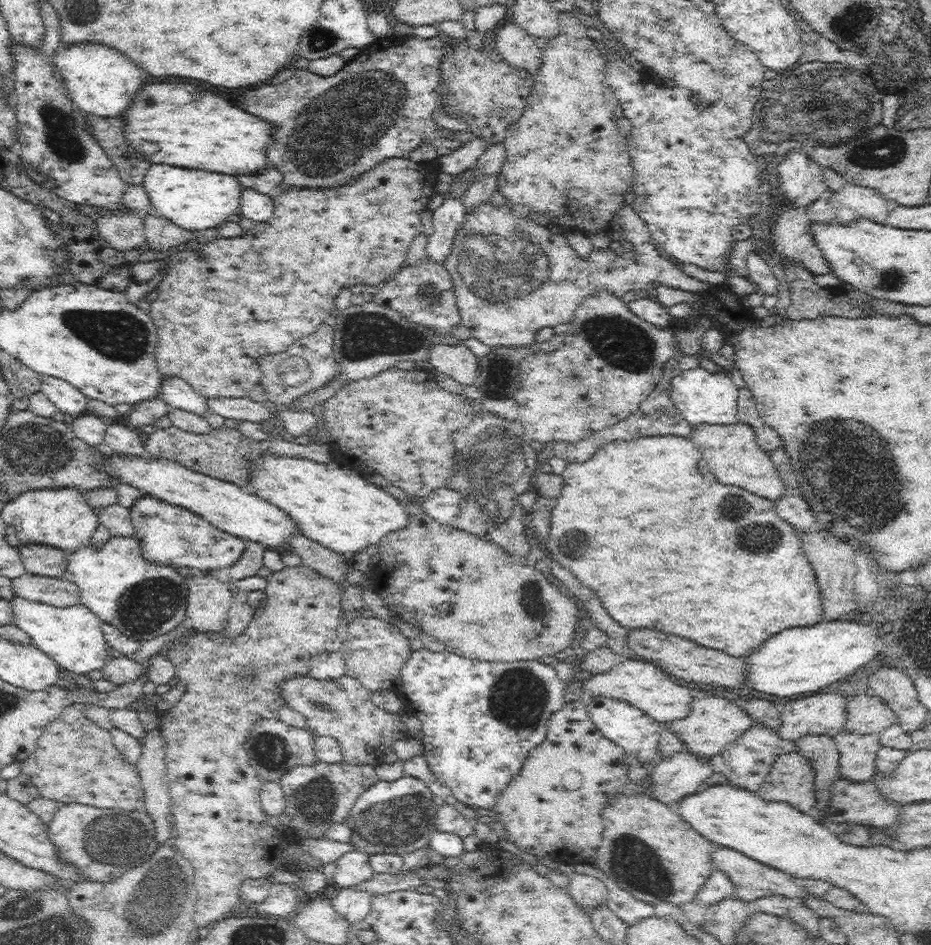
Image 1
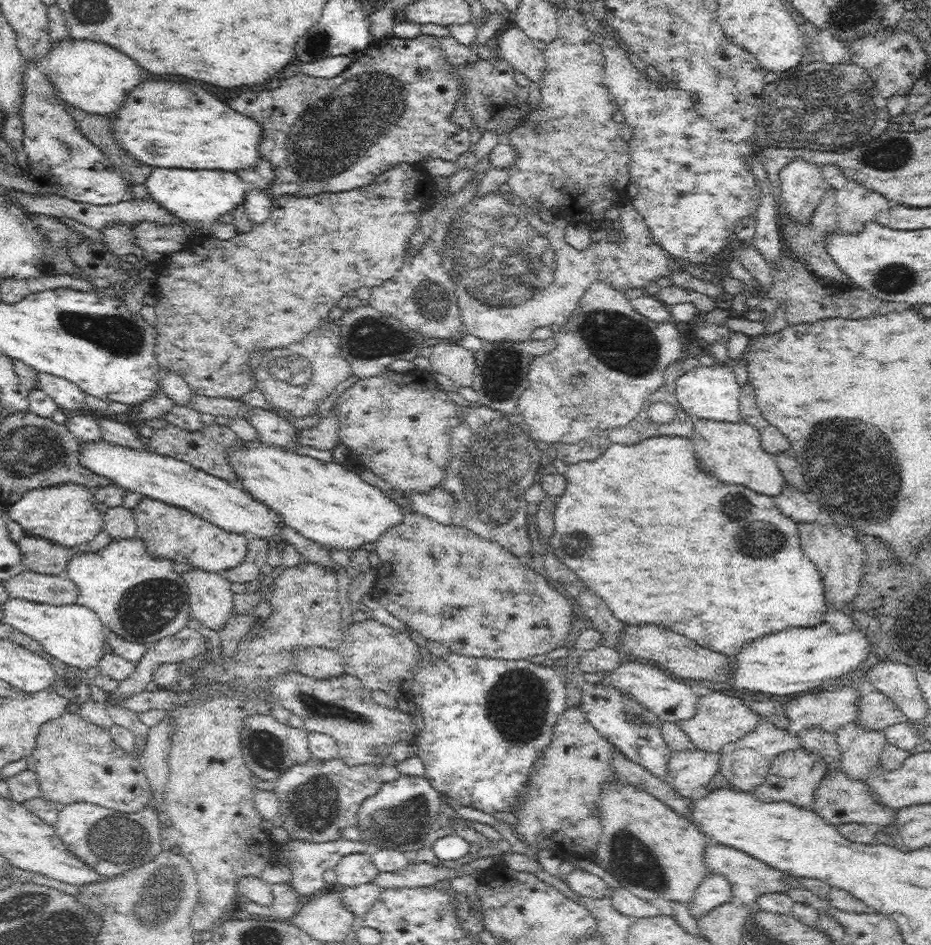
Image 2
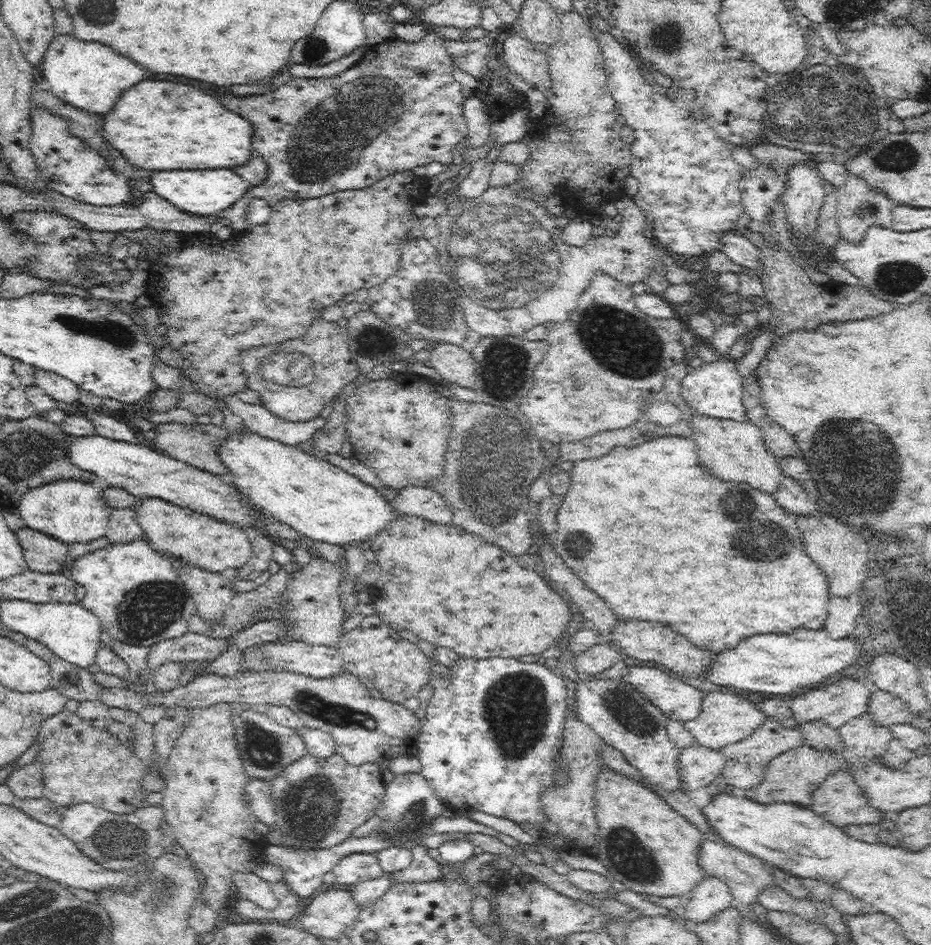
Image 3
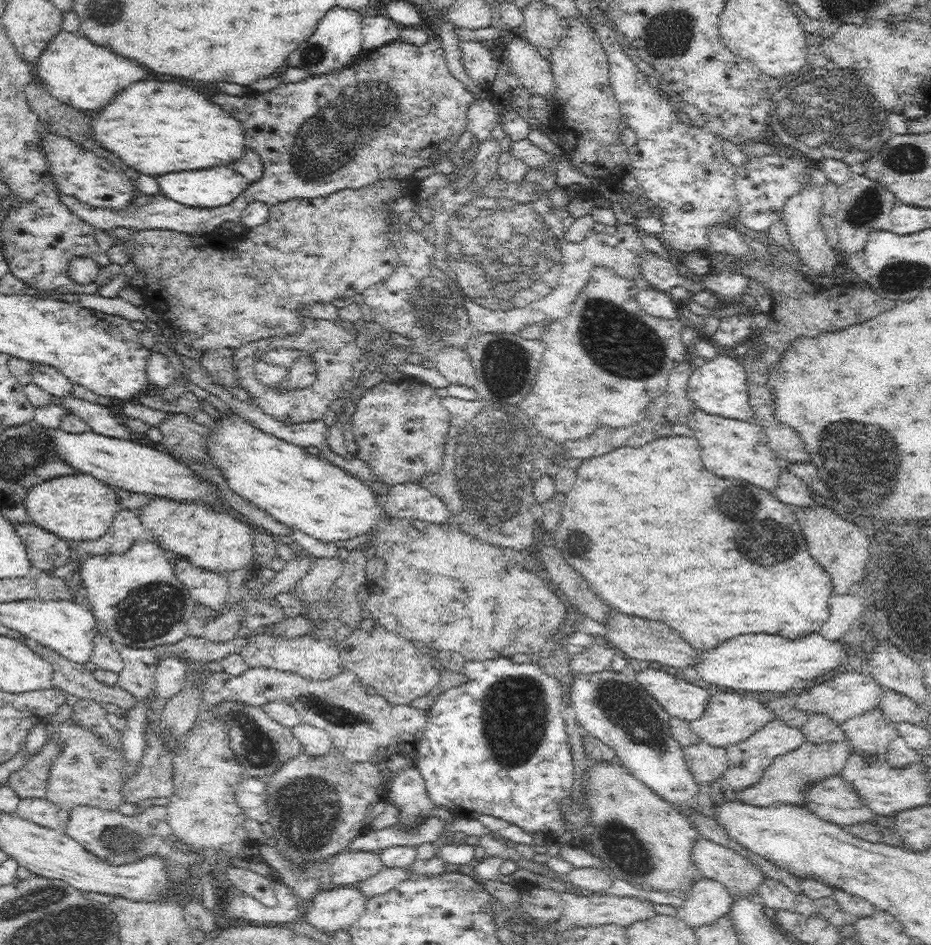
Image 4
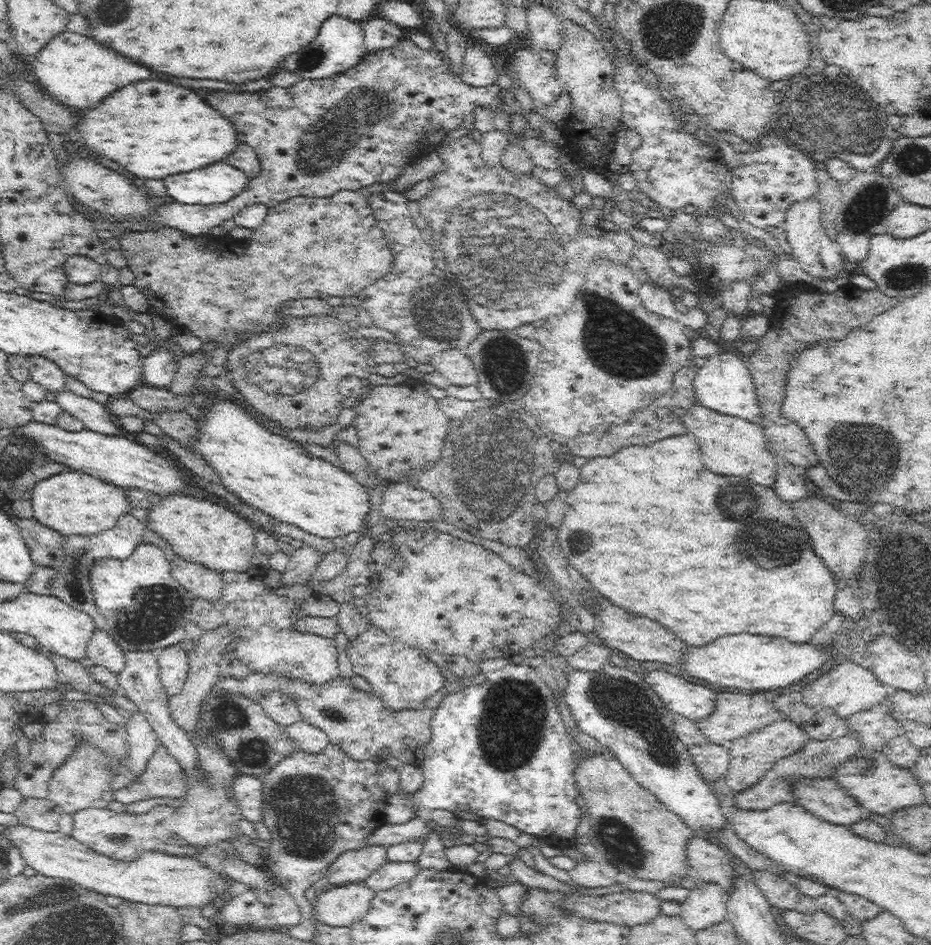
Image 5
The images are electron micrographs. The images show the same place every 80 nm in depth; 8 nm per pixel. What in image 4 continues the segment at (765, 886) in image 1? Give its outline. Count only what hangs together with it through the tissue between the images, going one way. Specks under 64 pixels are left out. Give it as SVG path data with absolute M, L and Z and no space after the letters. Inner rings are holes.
M701 836L694 843L691 858L699 877L721 882L735 898L753 895L765 879L752 859Z

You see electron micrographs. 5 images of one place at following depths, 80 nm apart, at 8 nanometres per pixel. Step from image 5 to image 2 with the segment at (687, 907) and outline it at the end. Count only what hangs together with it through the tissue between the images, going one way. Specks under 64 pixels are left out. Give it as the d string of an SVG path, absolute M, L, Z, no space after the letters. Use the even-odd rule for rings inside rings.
M711 873L706 876L696 889L689 914L701 916L724 902L728 902L733 896L731 884L721 874Z

